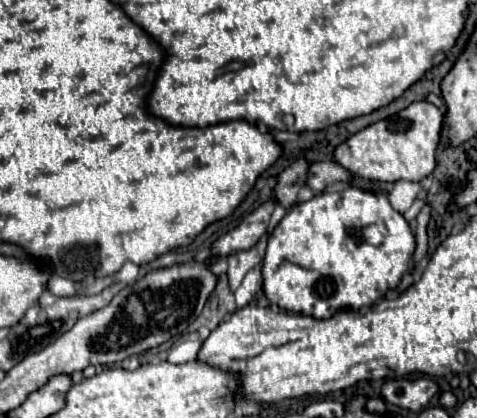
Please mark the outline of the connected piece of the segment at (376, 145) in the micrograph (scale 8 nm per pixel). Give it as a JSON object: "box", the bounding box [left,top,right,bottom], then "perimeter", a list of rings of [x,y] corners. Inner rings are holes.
{"box":[334,101,444,181],"perimeter":[[[416,101],[400,113],[354,133],[336,147],[334,159],[350,173],[368,177],[372,181],[422,181],[436,169],[436,149],[440,145],[442,123],[444,115],[436,105],[428,101]]]}

